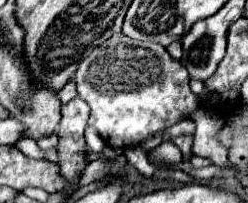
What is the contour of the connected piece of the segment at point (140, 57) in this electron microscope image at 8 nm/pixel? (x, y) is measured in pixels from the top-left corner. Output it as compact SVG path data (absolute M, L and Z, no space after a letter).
M114 34L104 42L104 46L98 46L84 58L84 66L78 66L76 74L76 88L80 98L84 98L90 106L90 120L88 126L98 130L98 134L108 142L112 148L132 148L144 142L150 134L162 132L186 118L192 116L194 110L200 108L198 96L190 90L190 76L182 62L172 60L164 46L158 42L142 42L132 40L126 34Z

